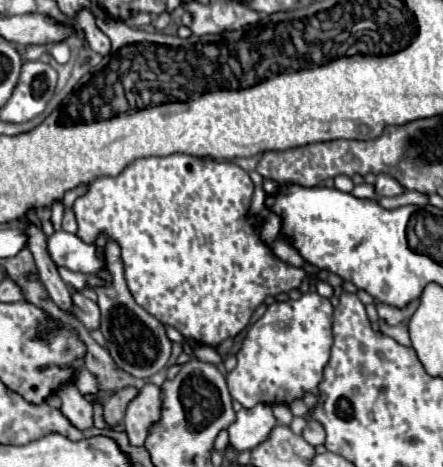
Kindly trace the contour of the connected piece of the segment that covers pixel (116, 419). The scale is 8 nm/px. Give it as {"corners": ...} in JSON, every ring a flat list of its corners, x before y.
{"corners":[[128,386,122,390,116,390,108,400,102,402,102,414,104,414,104,422,108,422,110,426,120,424,124,420,124,410,128,406,128,402,138,394,136,388]]}

